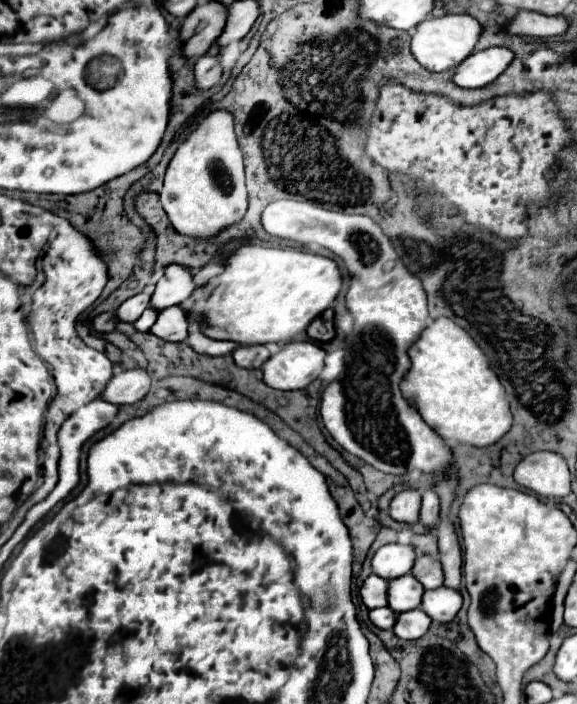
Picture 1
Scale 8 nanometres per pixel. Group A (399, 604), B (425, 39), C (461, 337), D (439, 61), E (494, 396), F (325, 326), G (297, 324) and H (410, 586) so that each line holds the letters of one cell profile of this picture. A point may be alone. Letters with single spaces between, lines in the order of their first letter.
A H
B D
C E
F
G

